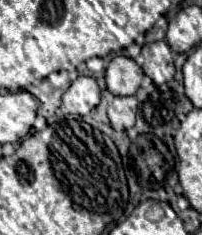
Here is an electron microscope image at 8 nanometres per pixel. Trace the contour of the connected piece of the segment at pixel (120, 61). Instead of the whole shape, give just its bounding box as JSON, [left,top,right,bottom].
[105,56,143,96]

